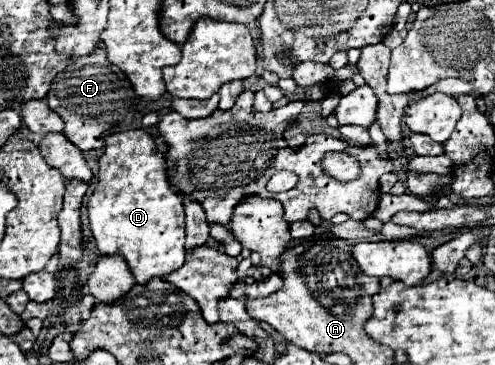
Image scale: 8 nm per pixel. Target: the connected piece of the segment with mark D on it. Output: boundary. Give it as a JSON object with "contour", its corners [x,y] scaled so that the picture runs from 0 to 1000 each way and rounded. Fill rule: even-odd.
{"contour":[[[257,356],[212,378],[212,416],[200,433],[196,521],[180,542],[180,614],[204,701],[240,696],[253,707],[277,778],[297,778],[305,762],[337,756],[374,718],[374,581],[370,548],[337,499],[333,427],[317,411],[309,378],[293,356]]]}

